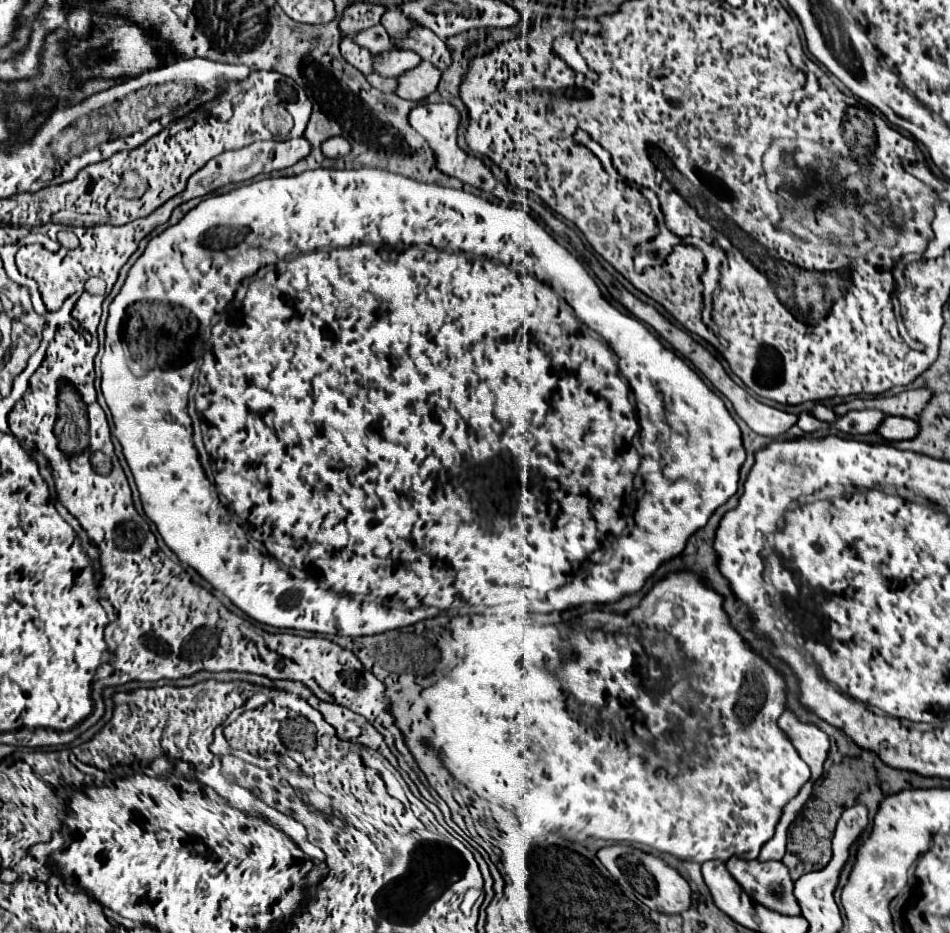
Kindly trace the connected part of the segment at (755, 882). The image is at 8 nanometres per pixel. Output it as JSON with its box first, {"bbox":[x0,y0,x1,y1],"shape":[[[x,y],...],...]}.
{"bbox":[727,860,801,914],"shape":[[[727,860],[727,870],[743,886],[751,898],[779,914],[801,914],[793,896],[793,880],[783,862],[759,862],[759,860]]]}

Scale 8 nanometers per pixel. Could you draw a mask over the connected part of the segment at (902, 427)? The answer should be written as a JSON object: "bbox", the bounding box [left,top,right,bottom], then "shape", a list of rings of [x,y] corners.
{"bbox":[877,416,919,440],"shape":[[[889,416],[883,420],[883,424],[877,430],[885,440],[907,440],[915,438],[919,432],[919,426],[915,420],[903,418],[903,416]]]}

